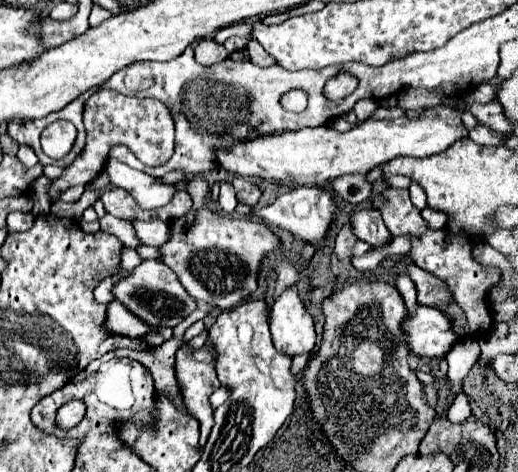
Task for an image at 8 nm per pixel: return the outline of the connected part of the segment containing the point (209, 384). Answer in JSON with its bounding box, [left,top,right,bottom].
[175,344,219,446]

